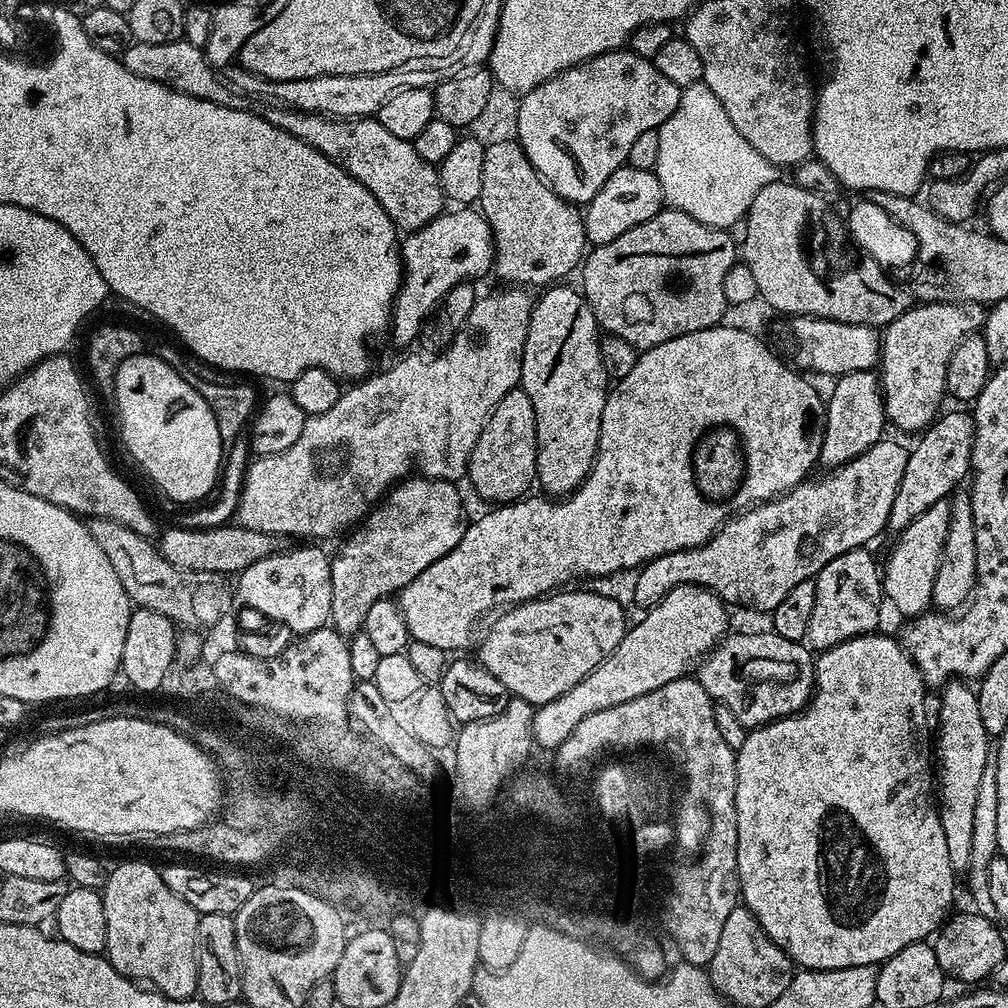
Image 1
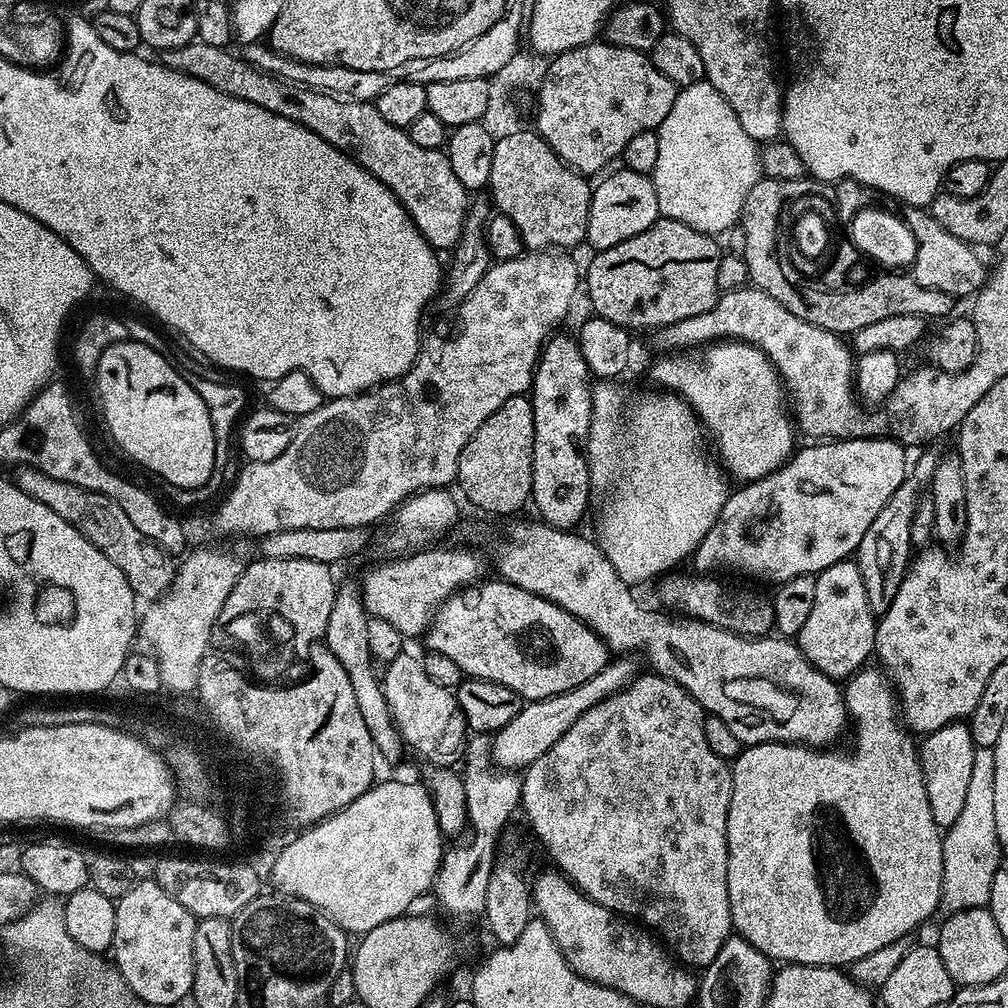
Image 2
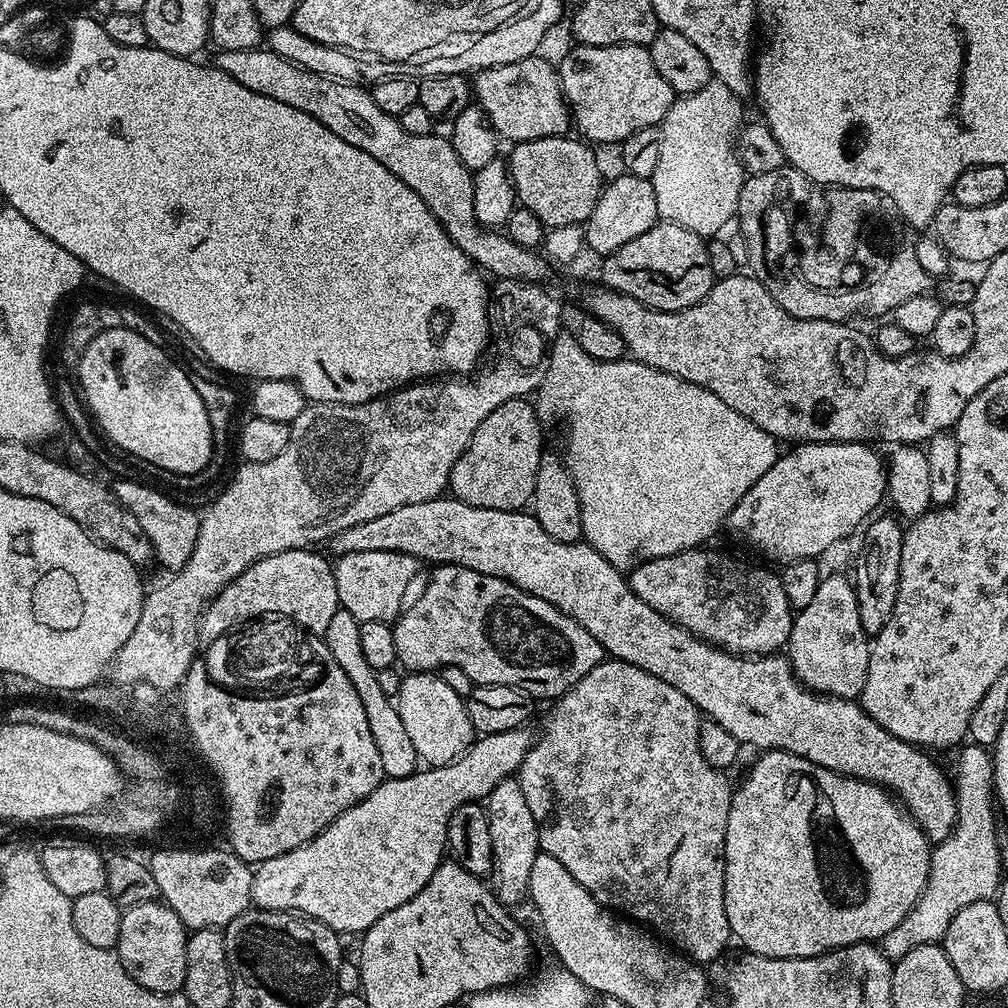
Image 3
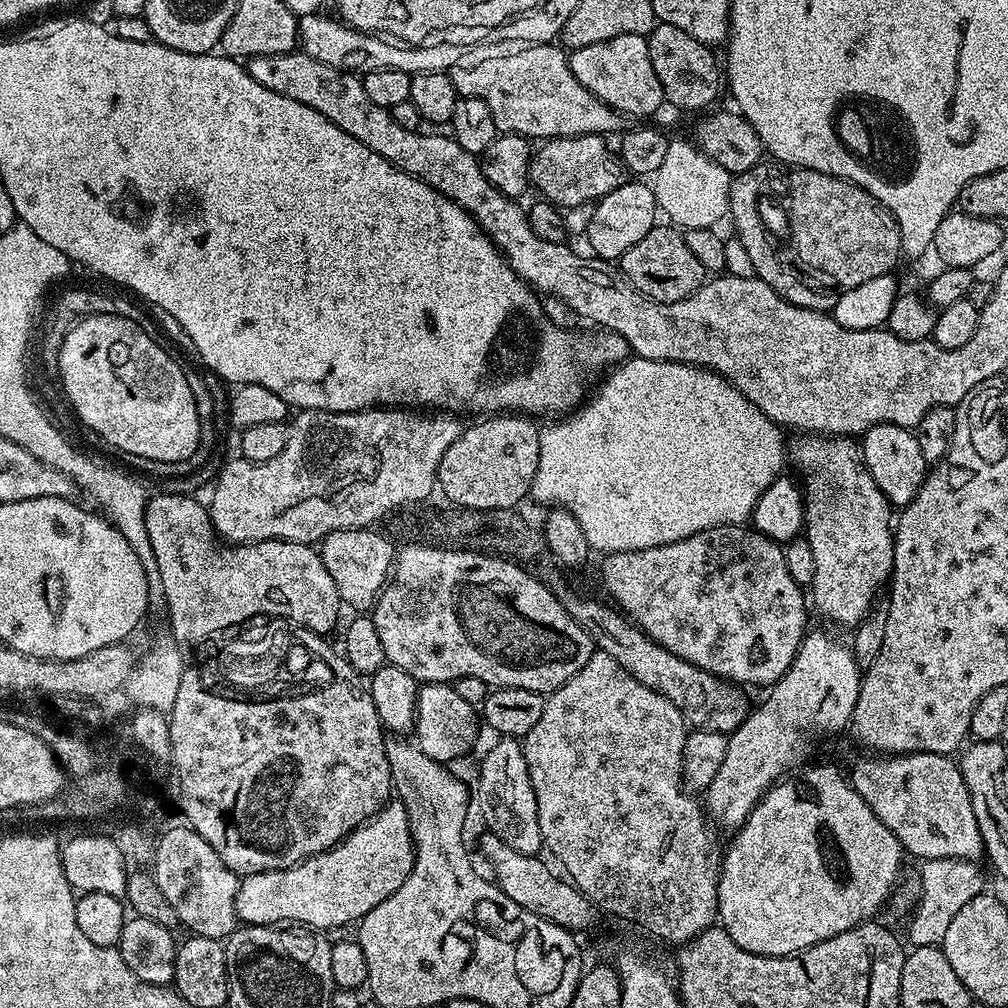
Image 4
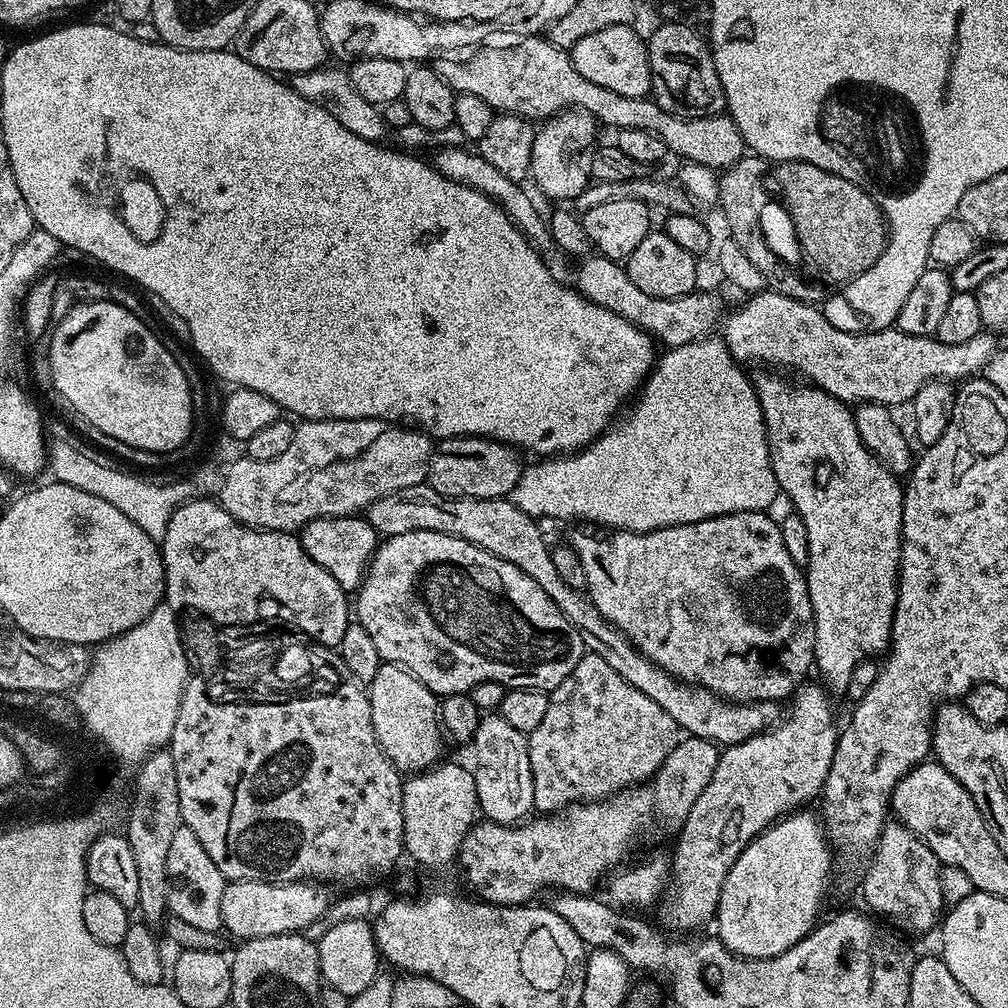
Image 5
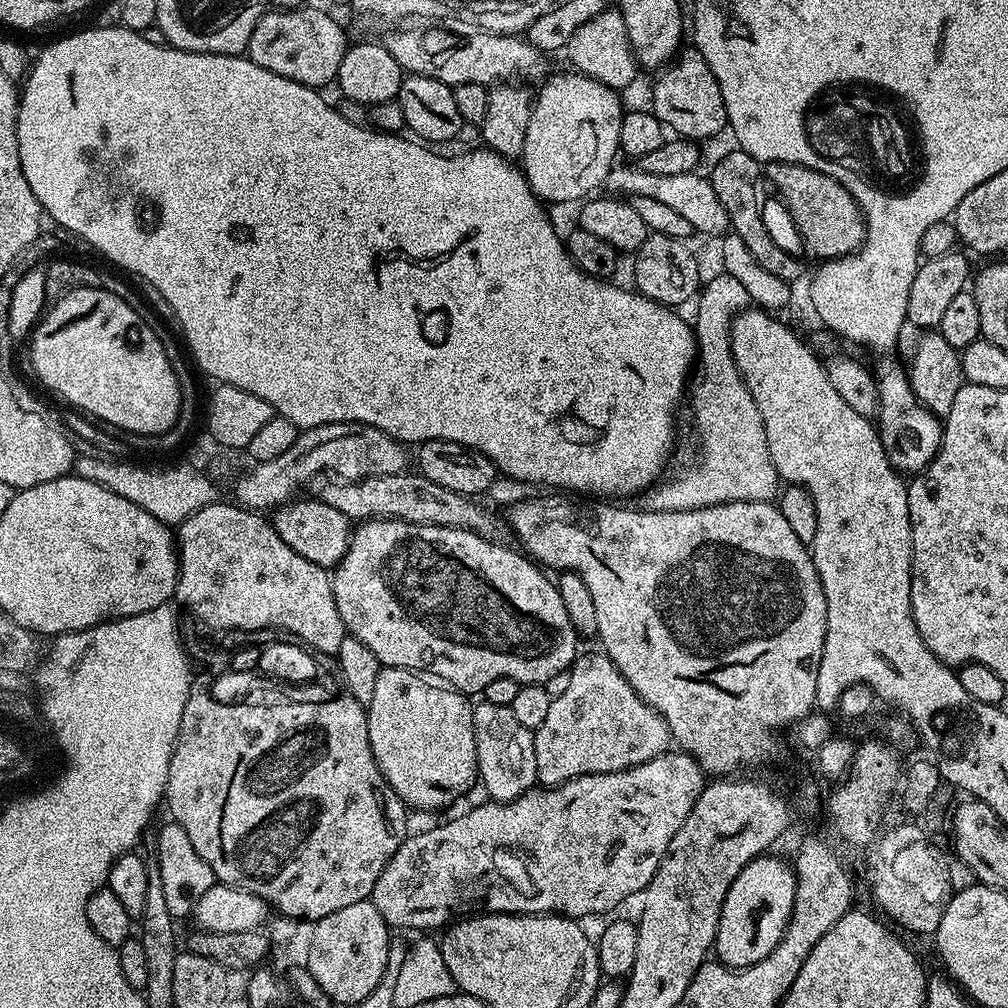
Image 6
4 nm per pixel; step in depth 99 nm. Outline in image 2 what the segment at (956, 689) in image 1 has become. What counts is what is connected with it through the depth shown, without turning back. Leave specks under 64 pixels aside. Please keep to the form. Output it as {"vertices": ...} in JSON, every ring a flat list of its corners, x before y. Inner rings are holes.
{"vertices":[[964,722,942,726,942,730,929,732,919,741,920,765,924,771,926,794,930,798,930,814,934,814,934,822,941,830,947,830,958,822,958,814,966,803,970,787,976,749,974,738]]}

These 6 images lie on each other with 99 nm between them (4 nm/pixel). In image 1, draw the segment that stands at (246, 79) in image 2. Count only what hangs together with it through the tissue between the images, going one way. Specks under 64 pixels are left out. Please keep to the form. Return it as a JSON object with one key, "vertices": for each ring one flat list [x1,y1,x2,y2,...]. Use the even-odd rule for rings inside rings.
{"vertices":[[182,38,174,42,133,42,122,53,122,62,126,70,130,70,130,74,138,74,138,78,150,78,182,94,190,94,210,102,233,103,231,90,220,81,220,76,216,73,219,71,208,61,203,48,190,46,190,42],[277,103,265,108,268,109,263,109,262,114,271,124,294,134,294,138,314,146,326,154,326,158,347,168,349,174,362,182,374,198,378,198,382,210,386,210,401,233,416,232,445,211,446,197,440,185,437,165,422,162,411,140,390,134,390,130,374,118,337,118,299,108,286,108]]}

